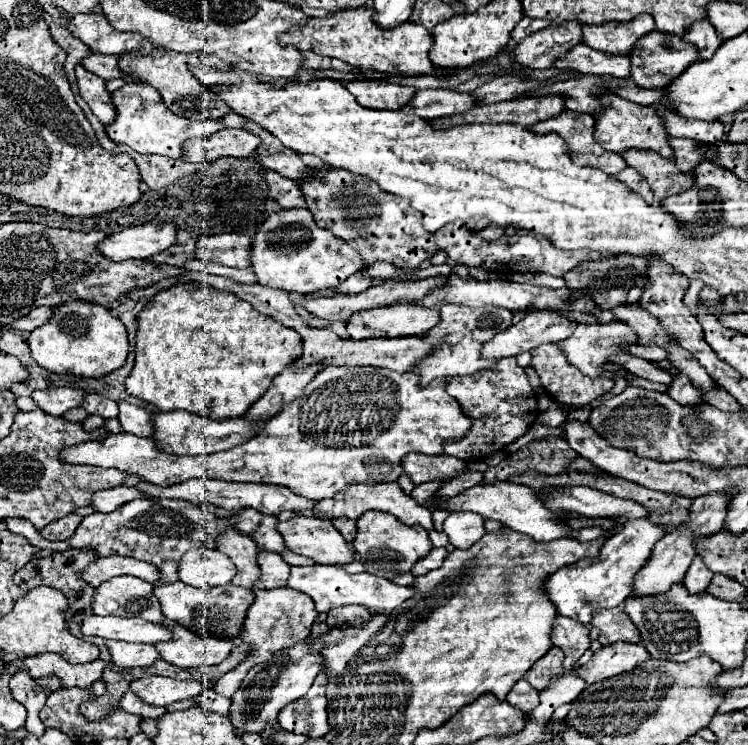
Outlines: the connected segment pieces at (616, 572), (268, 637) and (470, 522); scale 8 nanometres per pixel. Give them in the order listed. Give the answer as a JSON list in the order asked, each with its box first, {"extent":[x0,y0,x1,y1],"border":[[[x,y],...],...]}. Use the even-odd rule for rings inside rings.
[{"extent":[543,520,665,624],"border":[[[649,520],[625,522],[621,532],[605,540],[597,558],[583,558],[575,564],[567,564],[557,572],[549,574],[543,584],[547,598],[555,604],[561,616],[573,618],[581,624],[589,624],[595,610],[619,606],[629,596],[629,592],[633,590],[633,576],[637,574],[637,568],[645,564],[645,558],[649,558],[653,544],[663,534],[665,532],[651,524]]]},{"extent":[215,586,317,698],"border":[[[289,586],[273,588],[273,590],[255,590],[255,600],[247,610],[243,630],[237,636],[237,644],[249,646],[249,656],[247,656],[247,660],[243,660],[239,666],[235,666],[233,670],[229,670],[225,676],[221,676],[217,680],[215,692],[231,698],[233,692],[237,692],[237,688],[241,686],[241,680],[247,676],[247,672],[255,664],[269,660],[269,656],[273,656],[277,650],[287,648],[289,644],[295,644],[297,640],[309,636],[315,618],[317,618],[315,602],[299,590],[293,590]]]},{"extent":[443,512,485,550],"border":[[[451,512],[449,518],[443,522],[443,532],[449,536],[449,542],[459,548],[467,550],[475,542],[479,542],[485,534],[485,518],[475,516],[473,512]]]}]

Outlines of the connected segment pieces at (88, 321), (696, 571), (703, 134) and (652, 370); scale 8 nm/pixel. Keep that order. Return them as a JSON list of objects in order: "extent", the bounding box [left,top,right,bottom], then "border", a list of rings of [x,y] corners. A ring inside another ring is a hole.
[{"extent":[27,300,129,378],"border":[[[67,300],[53,308],[51,318],[29,334],[27,344],[41,368],[57,374],[75,374],[85,378],[101,378],[121,368],[129,352],[127,330],[123,322],[115,318],[109,308],[87,300]]]},{"extent":[685,556,713,594],"border":[[[695,556],[691,568],[687,570],[685,574],[685,588],[691,592],[691,594],[701,594],[707,590],[707,586],[711,584],[711,578],[713,578],[713,572],[703,564],[701,556]]]},{"extent":[657,108,723,142],"border":[[[659,108],[657,112],[661,112],[669,136],[691,138],[699,142],[719,142],[723,138],[723,124],[719,120],[681,120],[681,116],[673,116],[673,112],[665,112],[665,108]]]},{"extent":[611,354,673,384],"border":[[[617,354],[617,356],[611,356],[611,360],[625,366],[631,374],[635,374],[639,378],[645,378],[645,380],[651,380],[651,382],[663,382],[663,384],[673,382],[673,376],[671,376],[669,370],[663,370],[661,366],[657,366],[649,360],[643,360],[643,358],[631,356],[631,354]]]}]

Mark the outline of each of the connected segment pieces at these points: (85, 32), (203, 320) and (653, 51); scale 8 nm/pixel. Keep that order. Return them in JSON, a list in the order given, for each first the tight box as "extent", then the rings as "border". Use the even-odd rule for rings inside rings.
[{"extent":[69,14,155,56],"border":[[[77,14],[69,20],[69,30],[97,54],[121,56],[125,52],[139,52],[149,56],[155,50],[155,46],[139,34],[113,30],[103,14]]]},{"extent":[125,282,301,420],"border":[[[177,282],[171,288],[165,288],[161,292],[157,292],[139,312],[139,324],[137,324],[137,344],[135,344],[135,366],[131,370],[131,374],[125,380],[127,392],[131,396],[137,396],[149,404],[155,404],[159,410],[163,412],[171,412],[171,410],[187,410],[187,412],[195,412],[201,416],[209,416],[211,420],[223,420],[223,418],[233,418],[233,416],[241,416],[245,414],[251,404],[255,400],[259,400],[269,384],[273,382],[273,378],[293,360],[297,360],[301,356],[301,336],[297,336],[297,332],[293,332],[293,328],[283,326],[281,322],[257,312],[249,302],[237,298],[231,292],[223,292],[223,290],[215,290],[209,284],[201,284],[201,282]]]},{"extent":[631,32,699,88],"border":[[[649,32],[649,36],[643,36],[637,42],[637,48],[631,52],[633,62],[631,62],[631,78],[641,86],[641,88],[663,88],[673,80],[673,76],[679,76],[685,66],[693,64],[693,60],[699,58],[699,52],[693,44],[679,36],[669,36],[665,32]]]}]

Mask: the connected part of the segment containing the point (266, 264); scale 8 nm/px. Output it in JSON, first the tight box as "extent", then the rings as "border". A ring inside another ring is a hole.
{"extent":[251,208,367,294],"border":[[[289,208],[271,214],[253,238],[251,268],[263,286],[297,294],[313,294],[321,288],[339,286],[365,266],[367,264],[361,254],[349,248],[345,240],[333,236],[331,230],[321,228],[307,208]]]}

